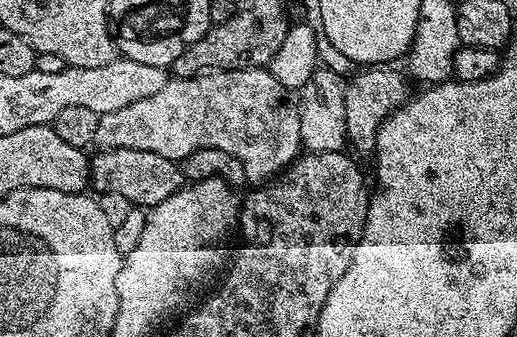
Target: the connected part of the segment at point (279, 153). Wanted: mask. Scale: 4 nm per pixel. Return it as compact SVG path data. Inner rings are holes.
M268 67L217 69L196 77L168 79L162 91L157 91L155 95L146 95L146 99L138 99L138 103L130 103L118 111L99 114L95 144L100 145L101 150L154 151L154 155L162 155L177 163L183 162L184 158L199 149L221 149L242 163L244 176L249 182L264 183L291 165L302 149L300 111L297 102L288 97L291 97L289 89L274 79Z

